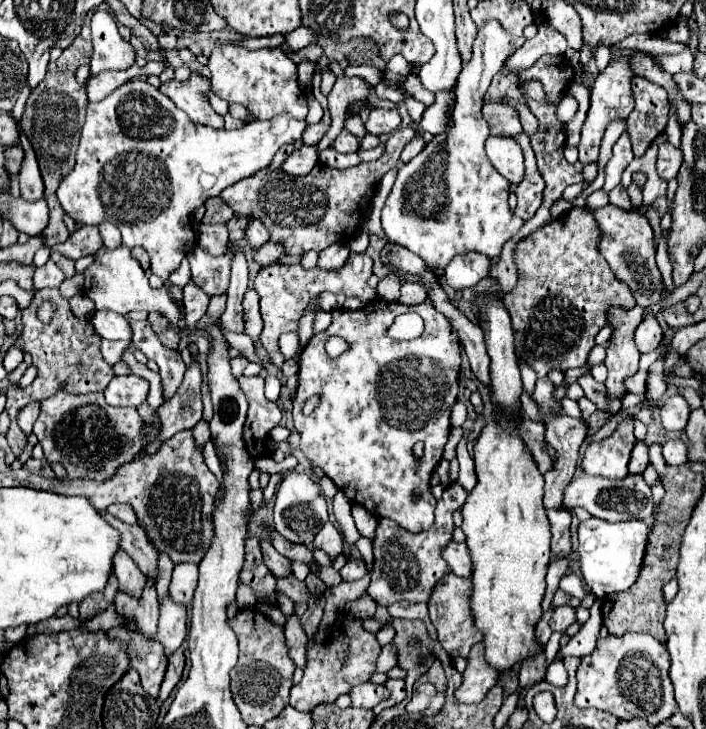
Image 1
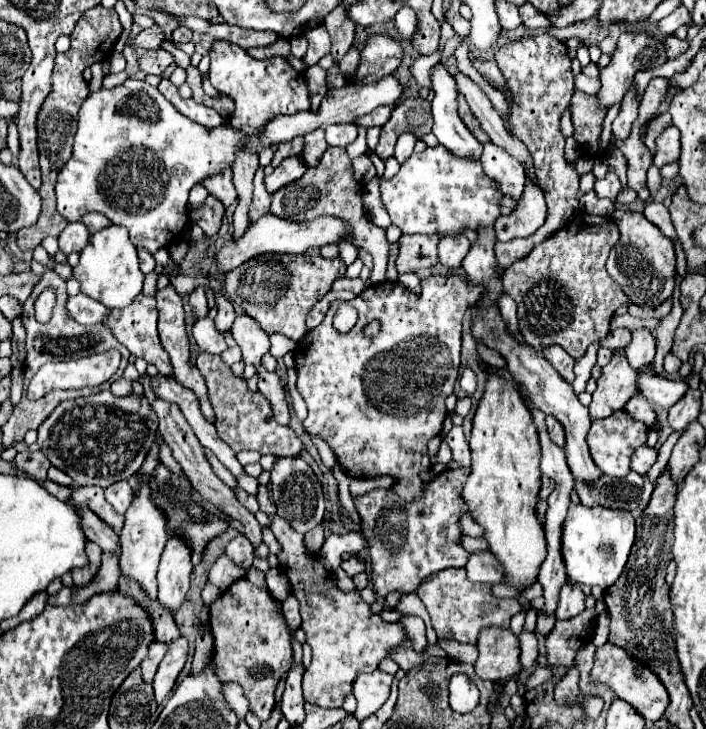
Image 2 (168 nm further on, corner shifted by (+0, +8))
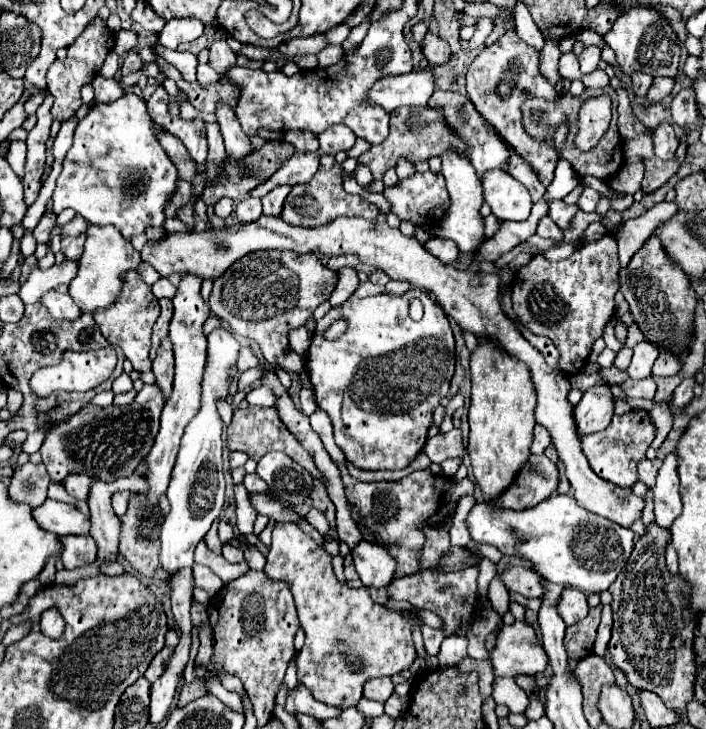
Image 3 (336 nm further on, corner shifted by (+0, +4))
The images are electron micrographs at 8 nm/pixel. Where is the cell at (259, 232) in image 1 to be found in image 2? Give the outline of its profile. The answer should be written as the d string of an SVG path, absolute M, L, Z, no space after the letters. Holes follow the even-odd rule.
M258 169L254 177L254 191L252 191L252 203L250 203L248 217L250 221L258 221L268 211L270 211L270 197L264 189L264 171Z

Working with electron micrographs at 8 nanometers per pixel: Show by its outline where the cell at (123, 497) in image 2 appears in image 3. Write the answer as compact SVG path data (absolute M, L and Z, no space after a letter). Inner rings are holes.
M118 491L112 495L112 509L118 517L122 517L128 509L128 499L130 499L130 491Z

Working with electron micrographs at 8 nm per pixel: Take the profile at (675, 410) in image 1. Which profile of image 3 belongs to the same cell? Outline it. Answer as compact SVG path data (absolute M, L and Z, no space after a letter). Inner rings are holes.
M652 377L648 379L640 379L640 381L632 381L632 379L626 379L622 383L622 389L626 391L628 397L642 397L642 399L654 399L656 395L656 383Z

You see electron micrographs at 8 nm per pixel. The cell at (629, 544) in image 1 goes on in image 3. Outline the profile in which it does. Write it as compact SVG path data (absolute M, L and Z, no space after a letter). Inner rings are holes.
M552 495L524 511L492 509L486 503L476 503L466 523L472 541L496 545L504 555L524 557L550 583L574 587L586 595L606 591L614 583L634 545L630 529L578 507L572 495Z

